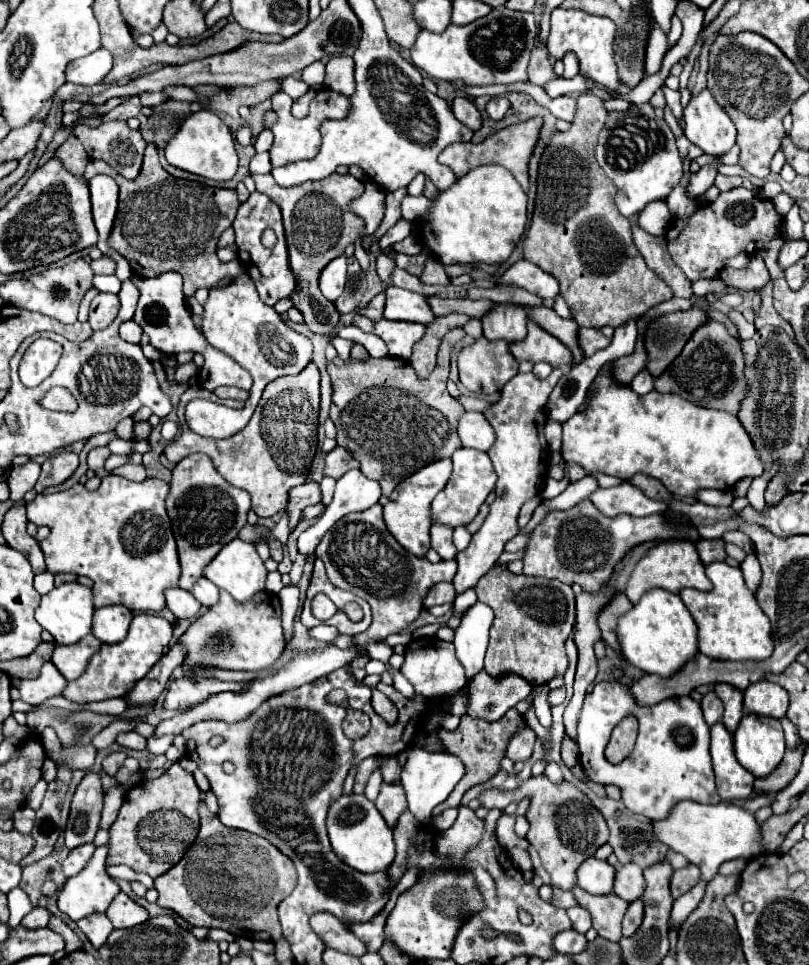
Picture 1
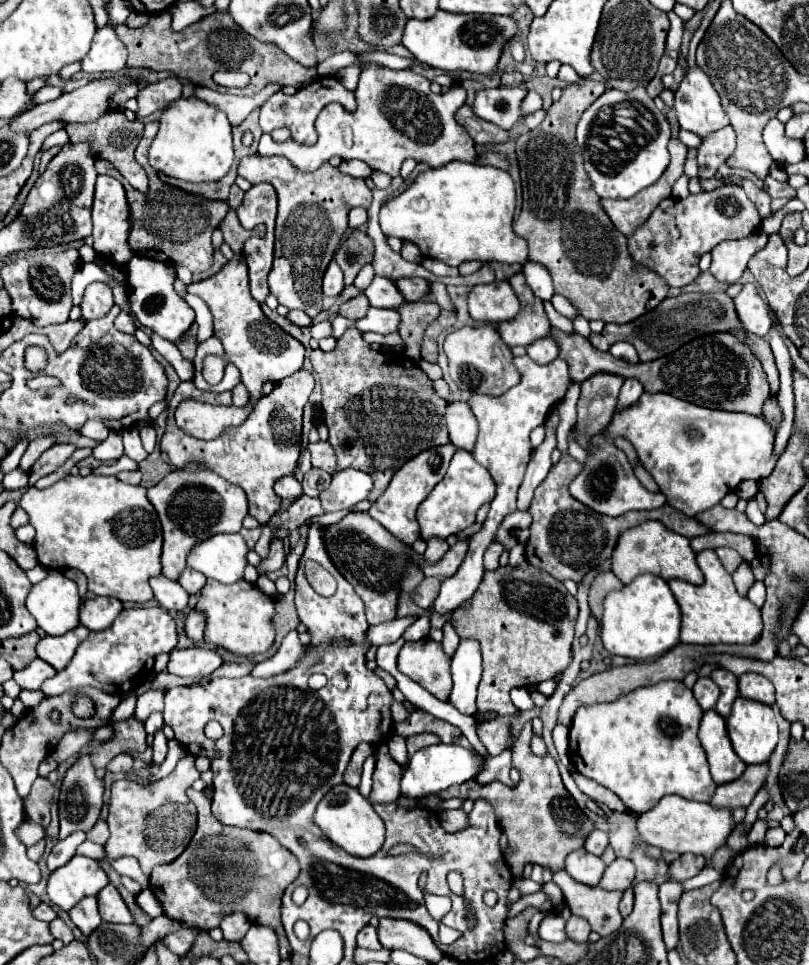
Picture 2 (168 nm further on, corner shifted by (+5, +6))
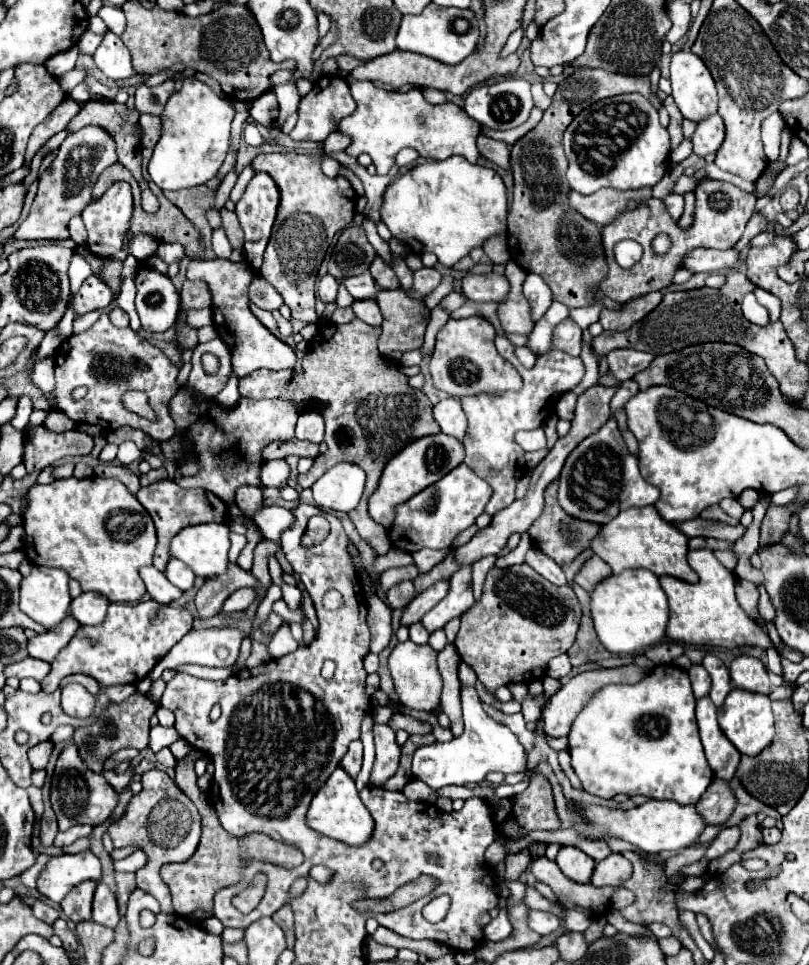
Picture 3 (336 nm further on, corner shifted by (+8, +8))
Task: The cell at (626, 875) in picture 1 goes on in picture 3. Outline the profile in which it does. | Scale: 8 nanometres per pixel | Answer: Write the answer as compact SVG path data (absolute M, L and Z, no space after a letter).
M615 853L615 855L609 855L603 861L595 863L591 883L595 887L603 887L603 885L619 887L629 877L631 877L631 863L621 853Z

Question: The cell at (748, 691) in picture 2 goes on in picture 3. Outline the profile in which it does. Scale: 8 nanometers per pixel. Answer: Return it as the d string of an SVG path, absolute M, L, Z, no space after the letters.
M741 655L729 665L729 671L731 671L731 681L735 687L755 691L755 693L765 693L765 695L771 693L769 675L761 659Z

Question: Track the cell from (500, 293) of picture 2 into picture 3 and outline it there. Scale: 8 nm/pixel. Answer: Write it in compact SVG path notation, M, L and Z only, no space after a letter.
M465 275L461 279L463 295L475 303L483 301L503 301L509 291L509 283L505 275Z

